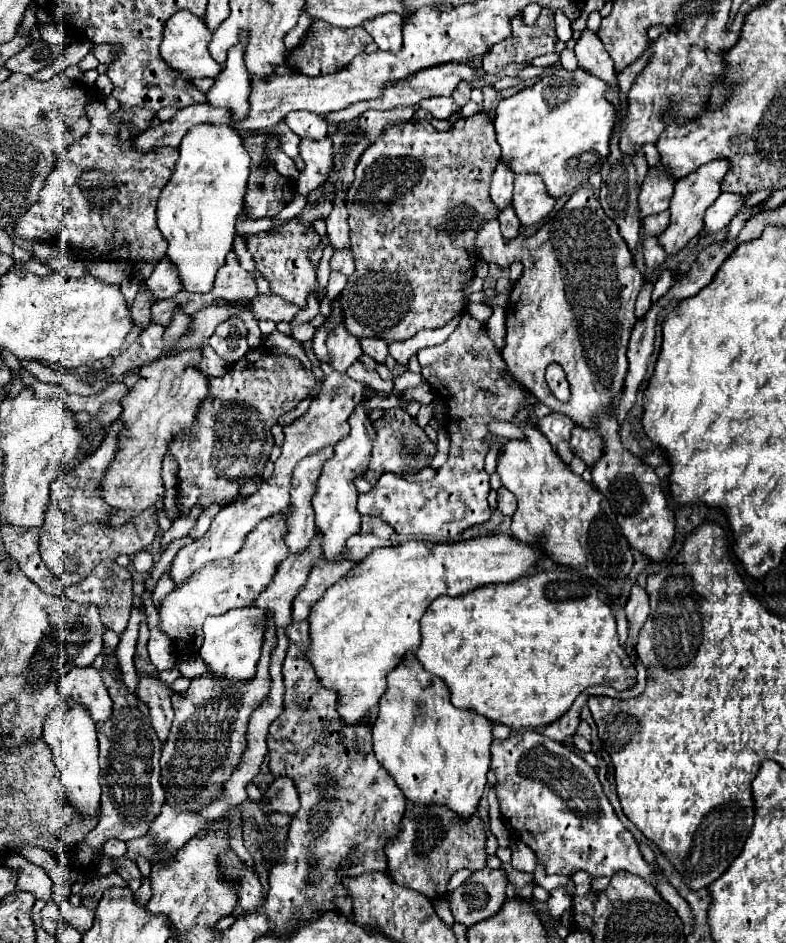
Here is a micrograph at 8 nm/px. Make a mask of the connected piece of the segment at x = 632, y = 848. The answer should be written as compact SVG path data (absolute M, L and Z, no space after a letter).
M525 731L523 735L513 733L503 741L495 741L491 747L491 769L497 777L495 789L501 817L509 821L513 835L535 851L537 859L545 865L547 875L559 873L571 877L575 871L587 871L593 877L613 877L613 873L625 869L655 887L655 879L661 871L643 859L637 841L619 821L607 795L603 793L597 773L583 761L581 755L575 755L563 743L557 743L537 731Z

